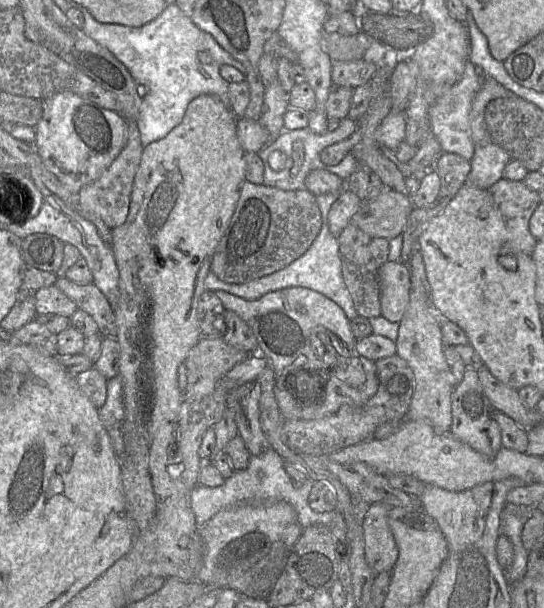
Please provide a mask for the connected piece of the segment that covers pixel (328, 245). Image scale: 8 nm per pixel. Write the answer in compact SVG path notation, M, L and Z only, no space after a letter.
M337 191L315 196L322 219L320 232L309 249L301 257L293 261L290 265L277 272L244 284L233 284L221 281L215 274L210 272L204 282L205 289L214 292L218 290L226 291L248 300L254 300L262 297L269 292L291 287L304 287L317 291L334 301L342 308L350 321L357 318L359 315L354 307L352 297L342 277L338 240L331 233L328 222L329 211L332 205L338 199L340 192L341 191Z

